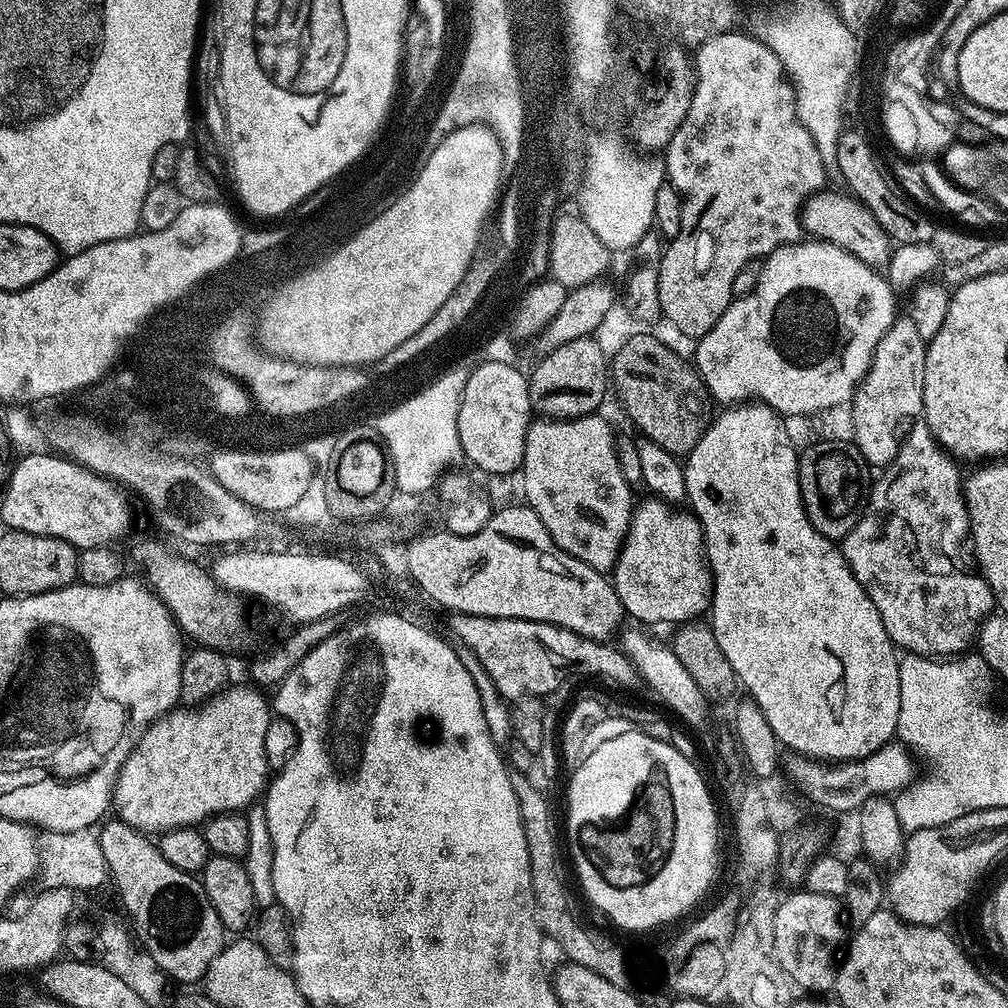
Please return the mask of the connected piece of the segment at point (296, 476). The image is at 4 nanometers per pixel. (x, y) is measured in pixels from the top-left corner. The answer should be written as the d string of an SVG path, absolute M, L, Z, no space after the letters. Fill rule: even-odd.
M234 449L216 450L212 453L214 453L212 464L210 463L212 477L222 482L222 486L226 486L230 494L242 498L252 508L264 514L269 514L268 512L282 514L288 507L293 506L298 498L302 497L306 486L310 485L308 461L296 452L276 453L276 456L250 455L249 458L241 455L241 451ZM247 468L248 480L232 480L235 472L244 472Z

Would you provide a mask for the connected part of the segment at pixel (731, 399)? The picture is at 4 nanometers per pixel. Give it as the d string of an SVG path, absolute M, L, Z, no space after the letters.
M815 238L775 248L769 256L763 257L762 274L758 278L758 286L754 286L754 290L750 294L733 299L732 305L722 314L722 318L718 318L715 326L695 341L694 367L700 374L707 395L711 399L713 396L714 399L721 400L724 406L732 406L737 402L759 402L770 406L784 418L812 416L815 412L828 412L831 408L838 407L839 404L847 405L855 396L856 387L863 382L865 374L868 373L868 367L872 365L874 350L878 346L878 342L882 342L883 336L890 330L898 317L898 311L896 311L898 292L892 288L887 275L880 273L879 276L876 272L879 271L873 265L862 262L854 254Z

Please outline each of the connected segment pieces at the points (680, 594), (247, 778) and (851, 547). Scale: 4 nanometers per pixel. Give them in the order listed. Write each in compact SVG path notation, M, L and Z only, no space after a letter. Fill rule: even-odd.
M648 499L633 507L624 547L610 573L611 582L625 613L641 620L636 621L641 625L665 620L679 626L695 621L709 611L712 603L712 574L704 554L704 532L695 515L676 513L663 500Z
M229 686L220 696L197 710L188 706L181 707L160 717L149 728L124 763L116 780L114 808L120 811L117 812L119 819L145 834L156 834L169 828L200 826L208 817L217 816L221 812L247 809L255 801L252 799L256 795L257 799L265 791L270 780L268 723L274 720L274 716L269 701L268 704L264 701L264 694L255 687L247 687Z
M923 422L913 424L900 441L900 449L896 452L896 459L887 465L885 472L888 473L885 474L884 480L878 481L877 484L875 481L871 485L868 493L868 503L864 509L863 516L860 517L859 522L854 526L854 530L850 530L850 534L846 534L842 541L842 551L846 562L852 568L854 578L858 578L862 590L866 590L870 602L874 602L878 614L882 614L882 626L886 626L886 634L892 640L892 643L896 645L897 649L913 656L952 658L957 654L967 653L973 643L980 621L989 615L994 608L992 591L990 586L984 581L984 577L975 571L972 571L972 573L960 568L960 536L967 537L969 530L968 511L964 506L962 495L962 472L956 469L955 463L957 464L957 461L936 441L936 436L930 430L928 424Z

